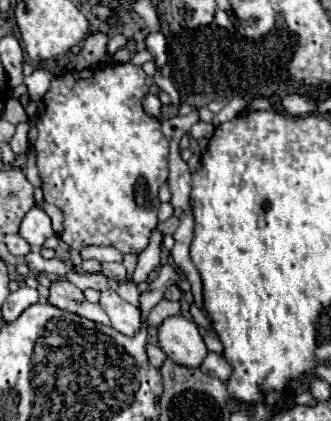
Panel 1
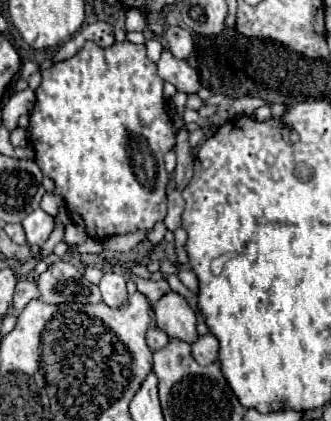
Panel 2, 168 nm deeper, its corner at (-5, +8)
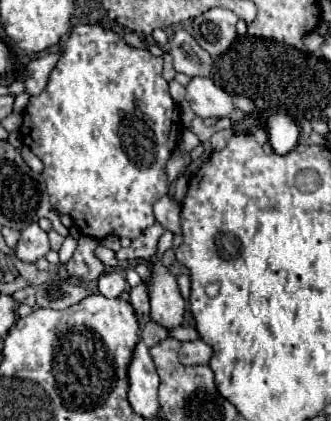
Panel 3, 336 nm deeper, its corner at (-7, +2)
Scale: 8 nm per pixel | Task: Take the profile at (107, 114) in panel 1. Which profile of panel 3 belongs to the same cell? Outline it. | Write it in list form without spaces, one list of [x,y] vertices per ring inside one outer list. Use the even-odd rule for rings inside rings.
[[[83,24],[83,26],[75,26],[65,52],[61,54],[59,64],[55,66],[55,70],[51,72],[49,84],[47,88],[39,94],[39,96],[31,96],[27,108],[23,110],[23,126],[19,130],[23,144],[27,144],[31,148],[31,152],[43,162],[43,178],[47,182],[47,192],[51,196],[51,204],[55,206],[57,212],[69,214],[73,218],[75,228],[79,230],[79,234],[95,238],[95,240],[103,240],[111,234],[119,236],[119,238],[137,238],[143,230],[147,230],[149,226],[155,224],[155,216],[153,216],[153,204],[163,198],[169,192],[169,178],[165,174],[165,164],[171,158],[175,146],[177,146],[177,138],[181,134],[181,118],[179,118],[179,108],[177,104],[171,100],[169,90],[167,90],[167,82],[161,76],[163,72],[163,58],[153,56],[147,48],[135,48],[129,46],[121,40],[121,36],[117,36],[111,30],[103,30],[101,26],[91,26],[91,24]]]

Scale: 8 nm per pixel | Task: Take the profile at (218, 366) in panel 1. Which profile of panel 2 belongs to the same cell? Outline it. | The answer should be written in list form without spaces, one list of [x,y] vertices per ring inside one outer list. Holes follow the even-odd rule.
[[[213,334],[199,336],[197,342],[193,342],[191,352],[193,352],[193,358],[195,358],[199,364],[213,364],[213,362],[217,362],[219,342],[217,342],[217,338],[215,338]]]

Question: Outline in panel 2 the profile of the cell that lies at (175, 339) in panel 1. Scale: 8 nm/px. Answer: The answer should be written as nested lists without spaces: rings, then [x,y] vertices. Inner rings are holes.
[[[167,292],[163,294],[155,304],[153,304],[155,320],[157,326],[171,338],[181,338],[189,344],[193,344],[199,334],[197,334],[197,318],[191,306],[183,296],[177,292]]]

